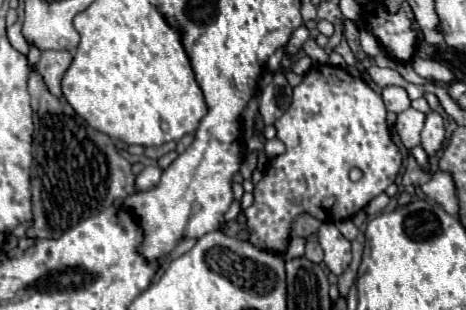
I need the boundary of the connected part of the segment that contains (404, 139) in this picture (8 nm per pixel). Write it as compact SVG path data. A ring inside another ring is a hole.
M409 107L407 111L397 115L395 121L395 131L401 137L401 143L407 149L413 149L419 145L419 133L425 125L425 113Z

